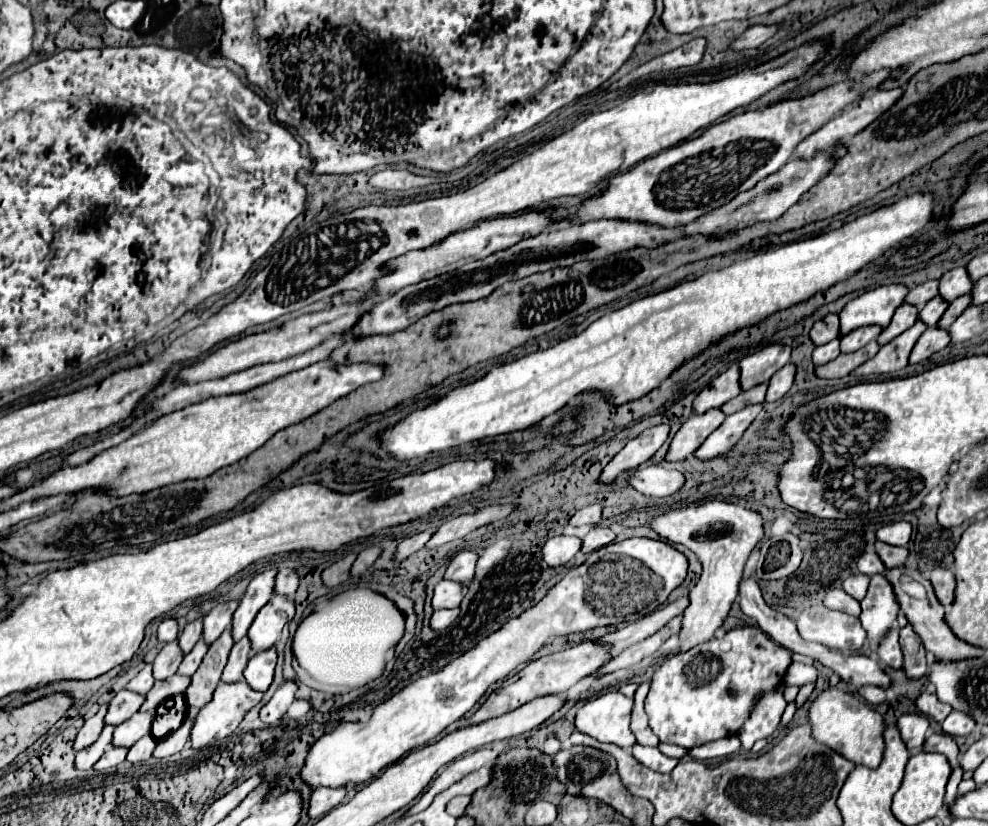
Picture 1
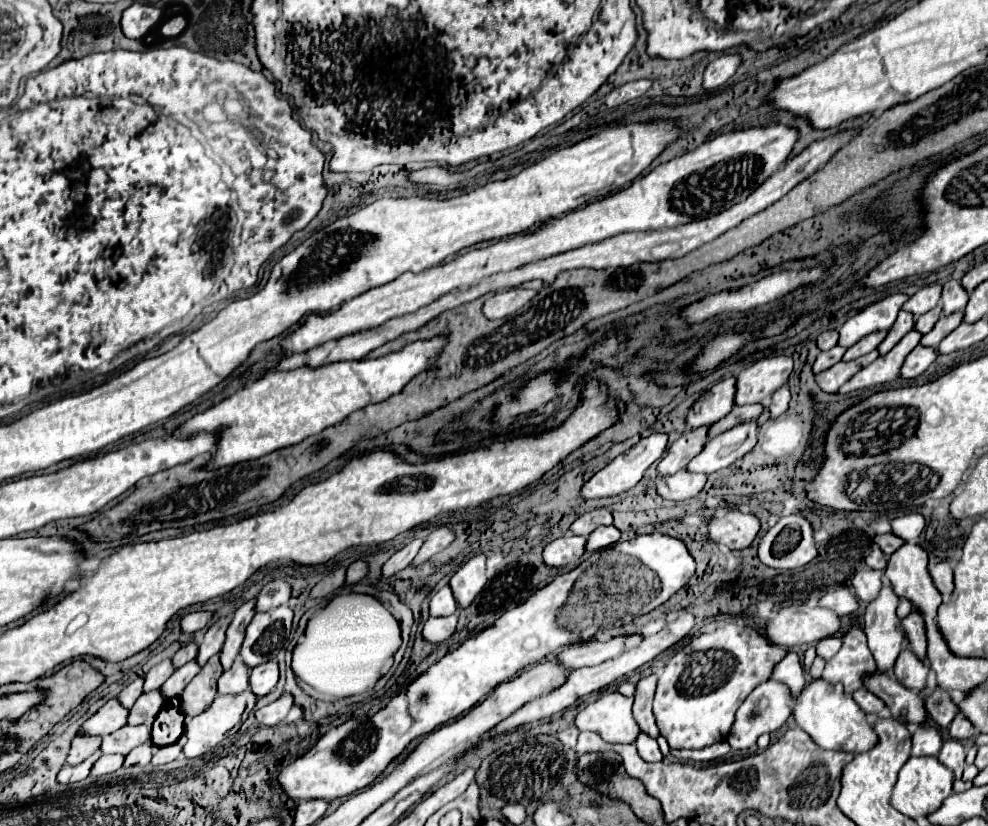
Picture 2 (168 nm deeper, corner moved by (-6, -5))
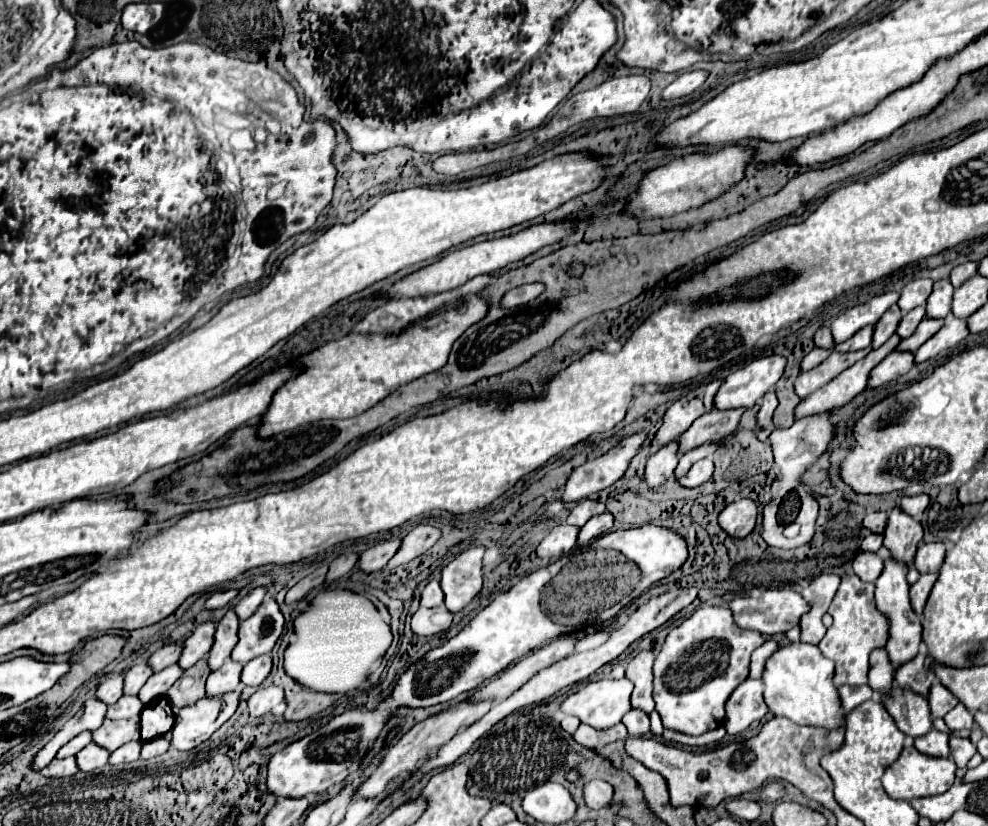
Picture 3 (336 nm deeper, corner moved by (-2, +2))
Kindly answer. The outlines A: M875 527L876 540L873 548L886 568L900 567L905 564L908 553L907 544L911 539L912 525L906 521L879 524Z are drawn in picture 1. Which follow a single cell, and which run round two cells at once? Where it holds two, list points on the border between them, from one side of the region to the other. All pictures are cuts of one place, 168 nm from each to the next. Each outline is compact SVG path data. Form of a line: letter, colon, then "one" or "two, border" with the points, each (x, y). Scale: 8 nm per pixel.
A: two, border (876, 540), (884, 541), (891, 545), (906, 546)

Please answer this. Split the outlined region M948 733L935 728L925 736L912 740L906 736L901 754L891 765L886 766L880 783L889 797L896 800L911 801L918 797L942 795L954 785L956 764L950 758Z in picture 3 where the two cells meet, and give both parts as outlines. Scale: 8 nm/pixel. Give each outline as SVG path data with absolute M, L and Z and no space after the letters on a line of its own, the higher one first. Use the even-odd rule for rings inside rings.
M935 728L925 736L914 739L917 751L934 758L950 758L948 733L937 731Z
M906 736L901 754L891 765L886 766L880 783L889 797L896 800L911 801L918 797L942 795L954 785L956 764L953 758L934 758L926 756L914 746L912 738Z

